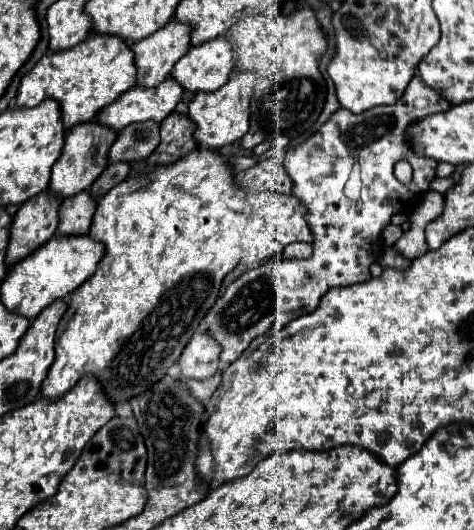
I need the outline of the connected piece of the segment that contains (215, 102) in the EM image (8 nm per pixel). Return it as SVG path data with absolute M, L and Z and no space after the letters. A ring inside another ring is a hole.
M231 72L227 84L223 84L217 92L197 94L189 104L189 118L195 122L193 138L199 146L207 150L219 150L227 144L241 140L241 136L249 130L249 100L253 96L255 74L253 72Z

